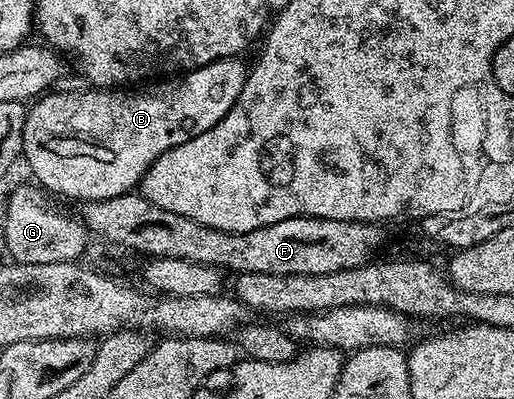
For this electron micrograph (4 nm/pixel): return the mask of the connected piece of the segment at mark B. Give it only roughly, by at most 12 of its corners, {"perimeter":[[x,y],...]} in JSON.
{"perimeter":[[226,57],[152,93],[51,91],[25,161],[78,203],[132,192],[209,131],[249,69]]}

